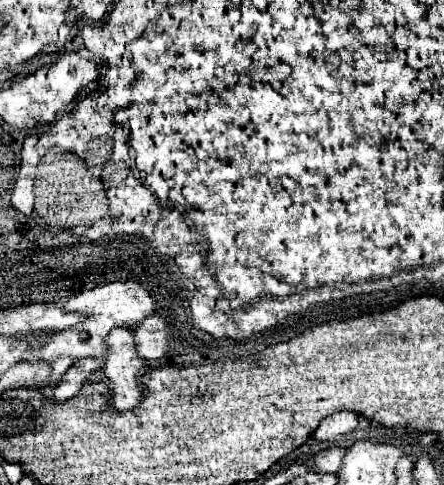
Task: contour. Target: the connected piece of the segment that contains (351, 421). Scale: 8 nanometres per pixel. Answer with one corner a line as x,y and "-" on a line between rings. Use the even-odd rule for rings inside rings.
335,412
321,420
319,428
315,430
317,440
333,440
347,432
353,432
359,424
359,418
353,412

